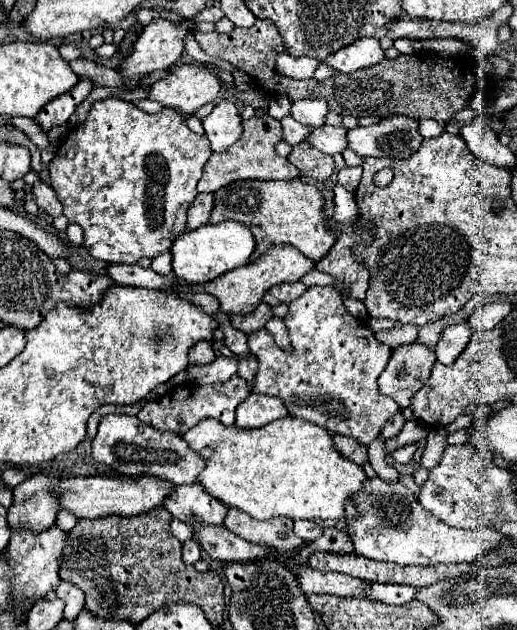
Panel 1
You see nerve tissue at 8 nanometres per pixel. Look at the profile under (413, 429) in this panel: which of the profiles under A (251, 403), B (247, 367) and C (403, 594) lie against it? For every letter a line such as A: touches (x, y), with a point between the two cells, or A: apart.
A: apart
B: apart
C: apart

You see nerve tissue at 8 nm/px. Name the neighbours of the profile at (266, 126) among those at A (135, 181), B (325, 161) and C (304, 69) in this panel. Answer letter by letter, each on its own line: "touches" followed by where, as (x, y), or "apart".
A: touches (202, 172)
B: touches (293, 166)
C: apart

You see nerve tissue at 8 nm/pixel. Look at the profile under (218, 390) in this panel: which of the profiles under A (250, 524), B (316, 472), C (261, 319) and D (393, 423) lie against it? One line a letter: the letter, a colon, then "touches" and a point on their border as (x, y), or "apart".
A: apart
B: touches (205, 418)
C: apart
D: apart

